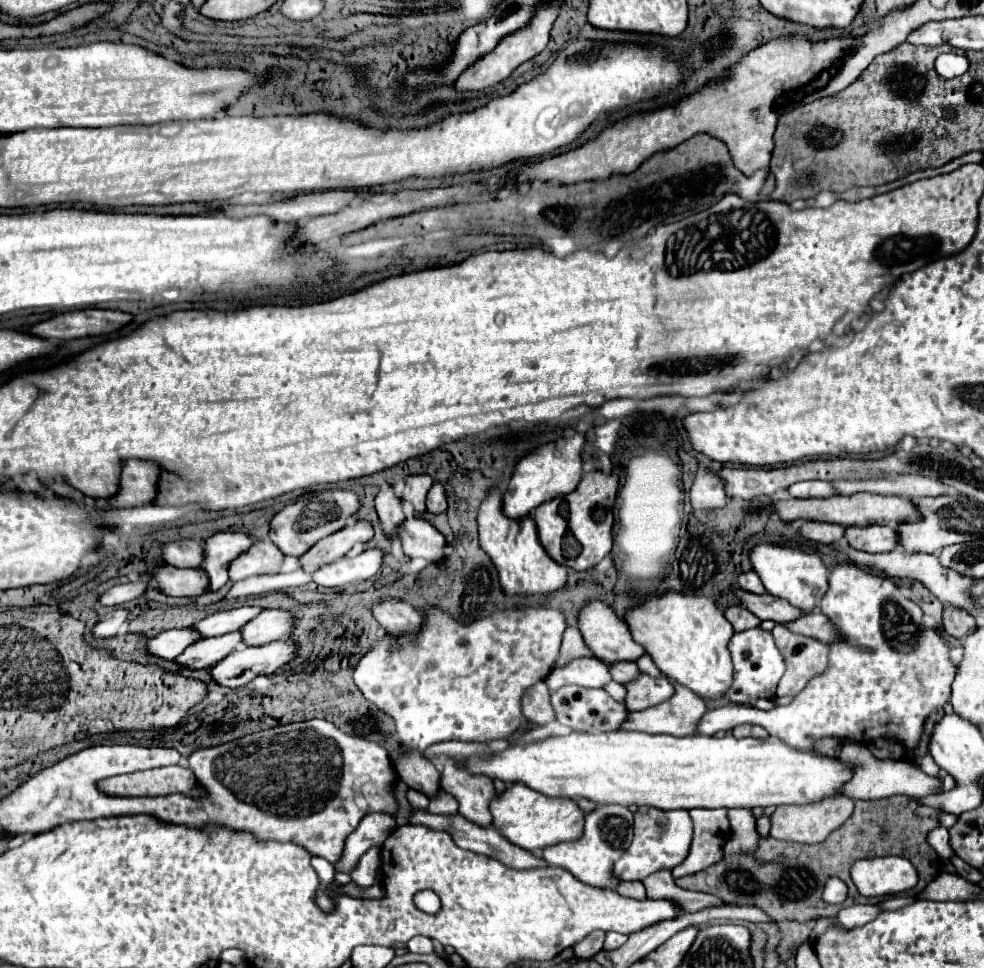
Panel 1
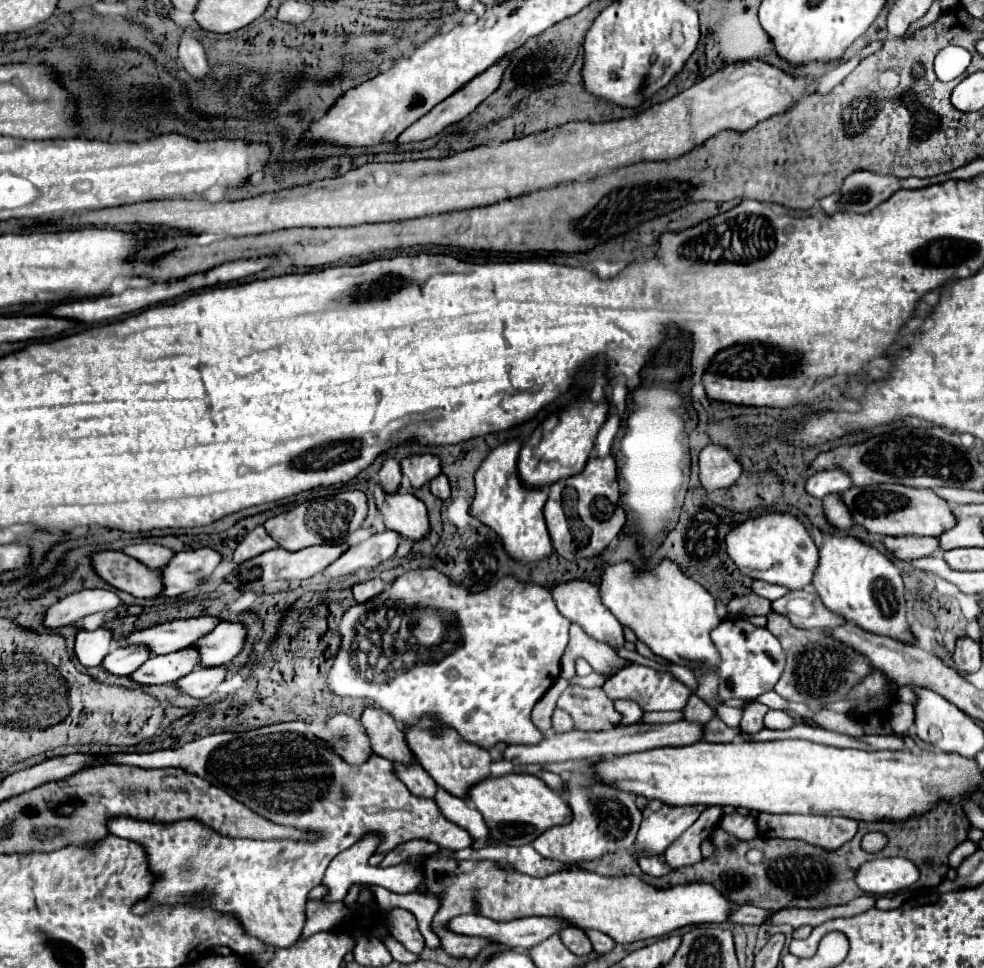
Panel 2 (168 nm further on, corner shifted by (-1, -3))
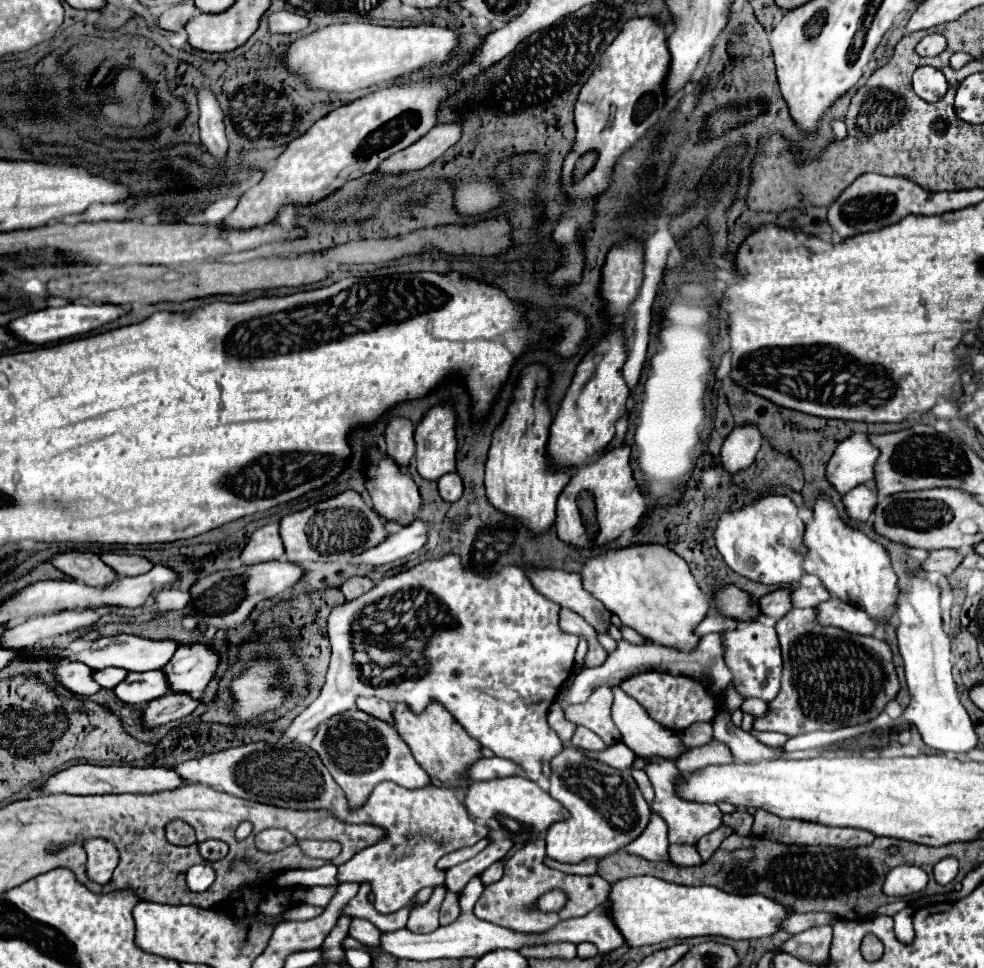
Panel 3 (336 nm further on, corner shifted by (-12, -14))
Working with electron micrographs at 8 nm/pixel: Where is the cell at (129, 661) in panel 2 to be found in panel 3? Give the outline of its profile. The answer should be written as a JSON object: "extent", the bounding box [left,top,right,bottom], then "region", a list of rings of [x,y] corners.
{"extent":[93,668,129,688],"region":[[[105,668],[105,670],[97,670],[93,674],[93,678],[99,682],[99,686],[103,688],[115,688],[117,684],[121,684],[121,680],[125,680],[129,672],[125,672],[123,668]]]}

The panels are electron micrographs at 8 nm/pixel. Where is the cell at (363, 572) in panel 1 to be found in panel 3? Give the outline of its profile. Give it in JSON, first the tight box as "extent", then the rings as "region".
{"extent":[349,520,427,568],"region":[[[415,520],[413,524],[403,526],[397,534],[387,536],[375,548],[369,548],[367,552],[353,556],[349,562],[355,566],[365,564],[371,568],[379,568],[421,550],[425,542],[427,542],[427,524],[423,520]]]}

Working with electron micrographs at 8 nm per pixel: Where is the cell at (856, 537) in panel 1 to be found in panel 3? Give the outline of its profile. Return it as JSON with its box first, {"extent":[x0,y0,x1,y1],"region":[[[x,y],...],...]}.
{"extent":[921,550,963,576],"region":[[[933,550],[929,558],[921,564],[921,568],[925,572],[939,570],[945,576],[949,576],[961,564],[961,560],[963,560],[963,554],[959,550]]]}

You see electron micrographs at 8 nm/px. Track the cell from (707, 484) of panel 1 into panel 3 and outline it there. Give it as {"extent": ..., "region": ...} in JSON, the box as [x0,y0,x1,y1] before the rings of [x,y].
{"extent":[721,426,761,476],"region":[[[737,426],[721,446],[721,468],[735,476],[747,470],[761,448],[761,434],[755,426]]]}

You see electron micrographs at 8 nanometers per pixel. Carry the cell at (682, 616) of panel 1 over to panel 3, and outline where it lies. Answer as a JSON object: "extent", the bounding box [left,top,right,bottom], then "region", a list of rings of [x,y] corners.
{"extent":[583,544,711,652],"region":[[[645,544],[621,550],[607,550],[591,558],[583,572],[583,586],[611,610],[619,620],[639,632],[647,642],[655,642],[681,652],[697,648],[701,636],[695,628],[711,610],[707,594],[697,586],[687,562],[665,546]]]}

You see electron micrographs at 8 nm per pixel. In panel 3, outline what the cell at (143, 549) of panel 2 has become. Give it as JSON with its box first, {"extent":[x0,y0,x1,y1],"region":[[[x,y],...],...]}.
{"extent":[101,552,155,576],"region":[[[105,552],[101,554],[101,558],[115,568],[117,574],[121,576],[139,576],[149,572],[149,568],[153,568],[155,564],[143,556],[129,556],[129,554],[113,554],[113,552]]]}

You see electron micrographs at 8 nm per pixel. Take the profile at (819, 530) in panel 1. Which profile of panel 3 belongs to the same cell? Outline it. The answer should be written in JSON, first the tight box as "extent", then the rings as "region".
{"extent":[843,486,877,522],"region":[[[857,486],[843,496],[843,504],[851,520],[867,522],[877,504],[877,494],[867,486]]]}

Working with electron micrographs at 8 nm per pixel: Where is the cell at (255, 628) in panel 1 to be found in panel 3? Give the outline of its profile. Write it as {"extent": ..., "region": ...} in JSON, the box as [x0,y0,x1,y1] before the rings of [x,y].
{"extent":[163,642,219,694],"region":[[[191,642],[177,648],[173,660],[163,668],[173,692],[201,694],[219,668],[219,654],[209,644]]]}

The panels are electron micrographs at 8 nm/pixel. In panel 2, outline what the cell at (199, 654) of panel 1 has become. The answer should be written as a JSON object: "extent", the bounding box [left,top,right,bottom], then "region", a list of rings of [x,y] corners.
{"extent":[130,649,198,685],"region":[[[182,649],[162,657],[150,657],[134,673],[130,673],[130,679],[138,685],[174,683],[196,667],[198,665],[194,665],[194,653],[190,653],[190,649]]]}

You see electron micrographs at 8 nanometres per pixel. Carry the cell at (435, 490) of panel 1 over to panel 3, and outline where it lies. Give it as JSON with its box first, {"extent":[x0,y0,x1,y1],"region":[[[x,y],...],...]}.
{"extent":[439,474,463,502],"region":[[[445,474],[441,480],[439,480],[439,494],[445,502],[457,502],[463,494],[463,482],[459,478],[459,474]]]}

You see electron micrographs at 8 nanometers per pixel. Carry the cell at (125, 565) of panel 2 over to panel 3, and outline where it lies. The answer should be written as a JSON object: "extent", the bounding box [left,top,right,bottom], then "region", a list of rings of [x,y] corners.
{"extent":[51,552,117,588],"region":[[[93,552],[57,554],[55,558],[51,558],[51,564],[55,564],[73,580],[81,580],[83,584],[97,588],[101,588],[101,584],[113,584],[113,580],[117,580],[117,572],[109,568],[99,554]]]}

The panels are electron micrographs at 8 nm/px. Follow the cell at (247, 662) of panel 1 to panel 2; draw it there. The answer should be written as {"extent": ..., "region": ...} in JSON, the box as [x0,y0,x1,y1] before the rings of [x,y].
{"extent":[176,667,224,699],"region":[[[214,667],[214,669],[196,669],[188,675],[184,675],[180,681],[176,681],[176,689],[184,695],[202,699],[208,697],[222,681],[224,681],[224,667]]]}

